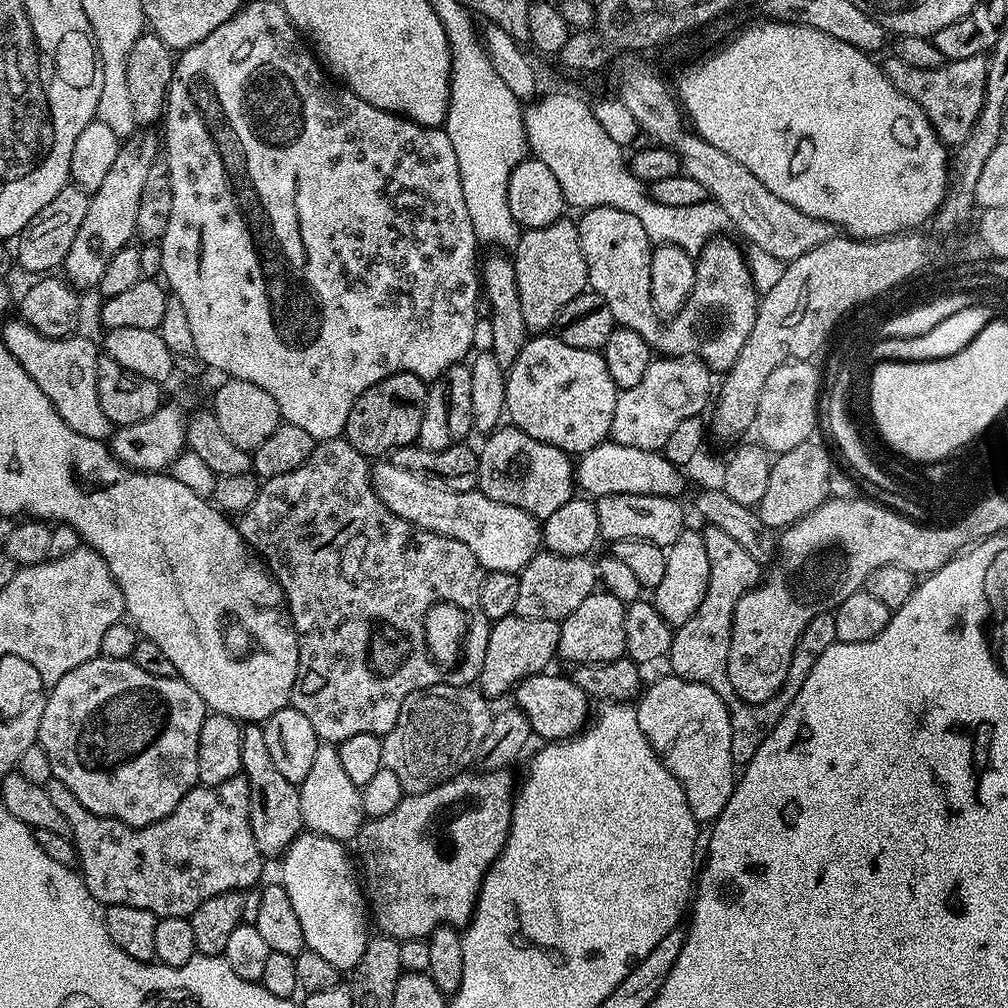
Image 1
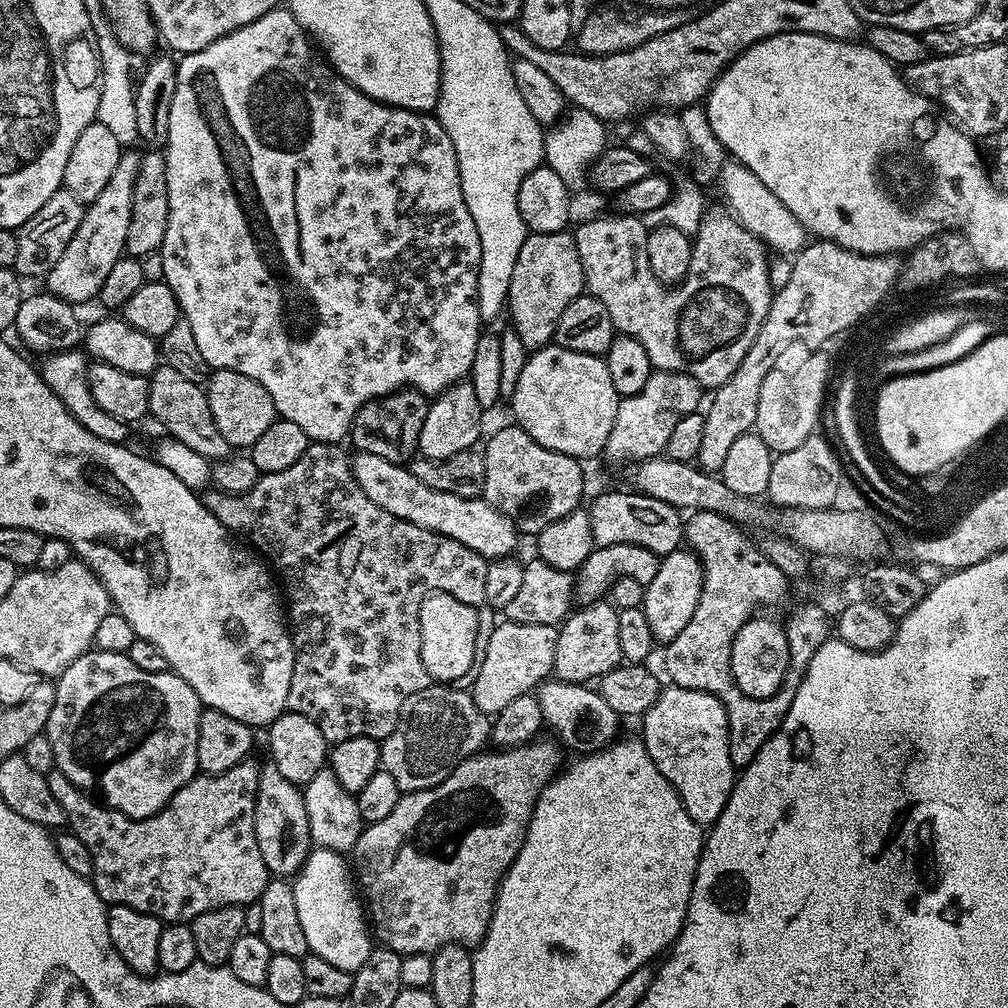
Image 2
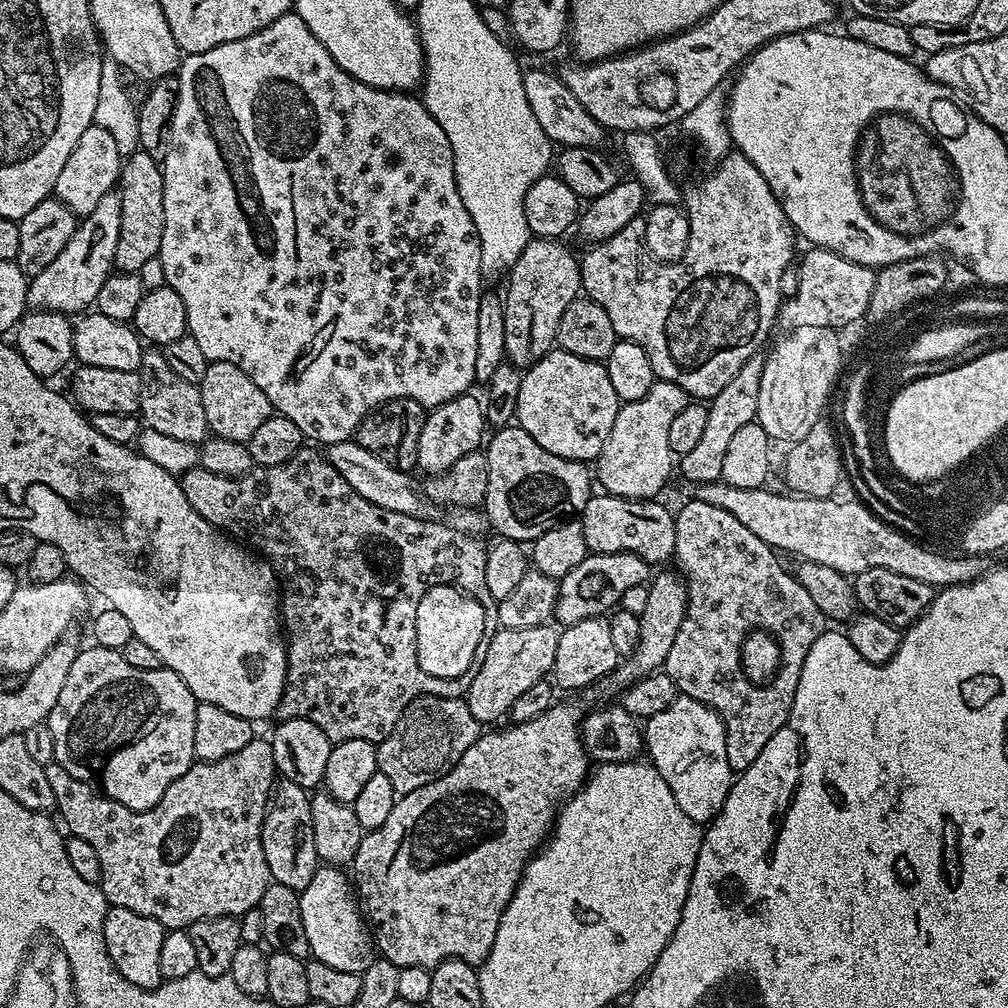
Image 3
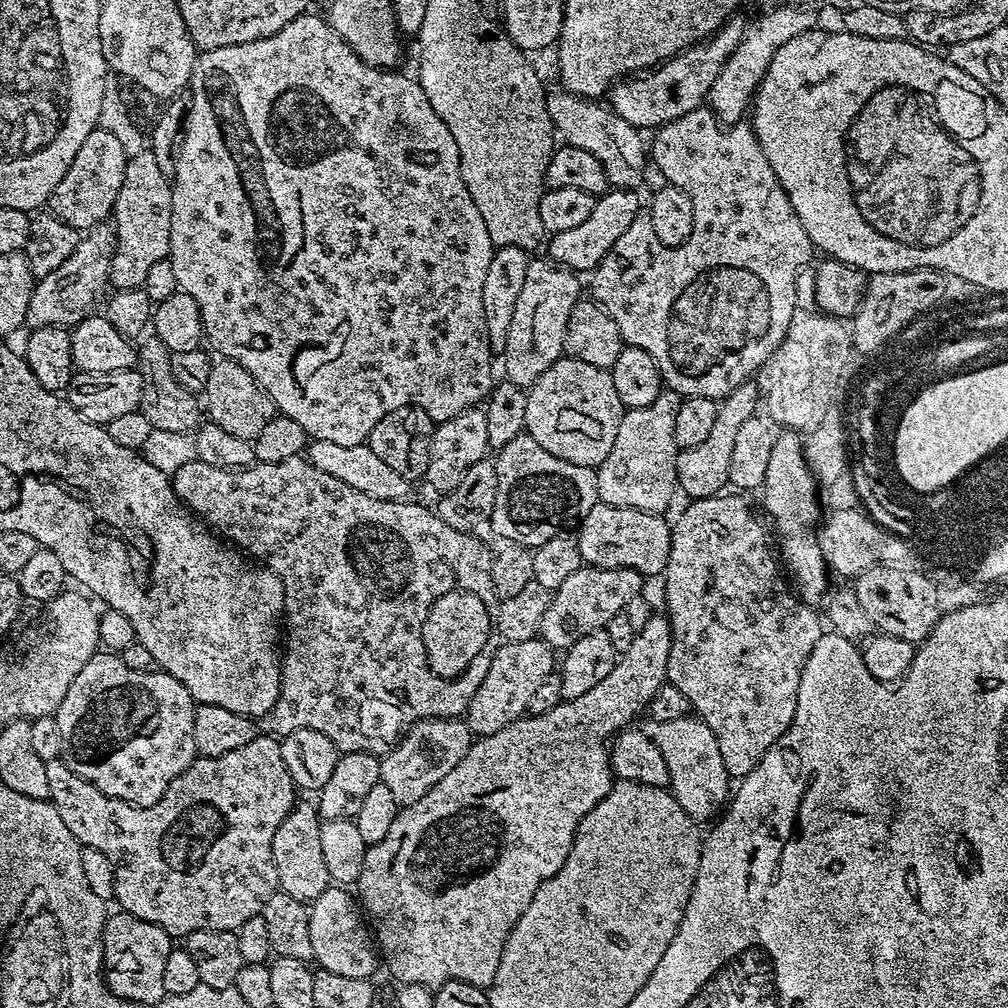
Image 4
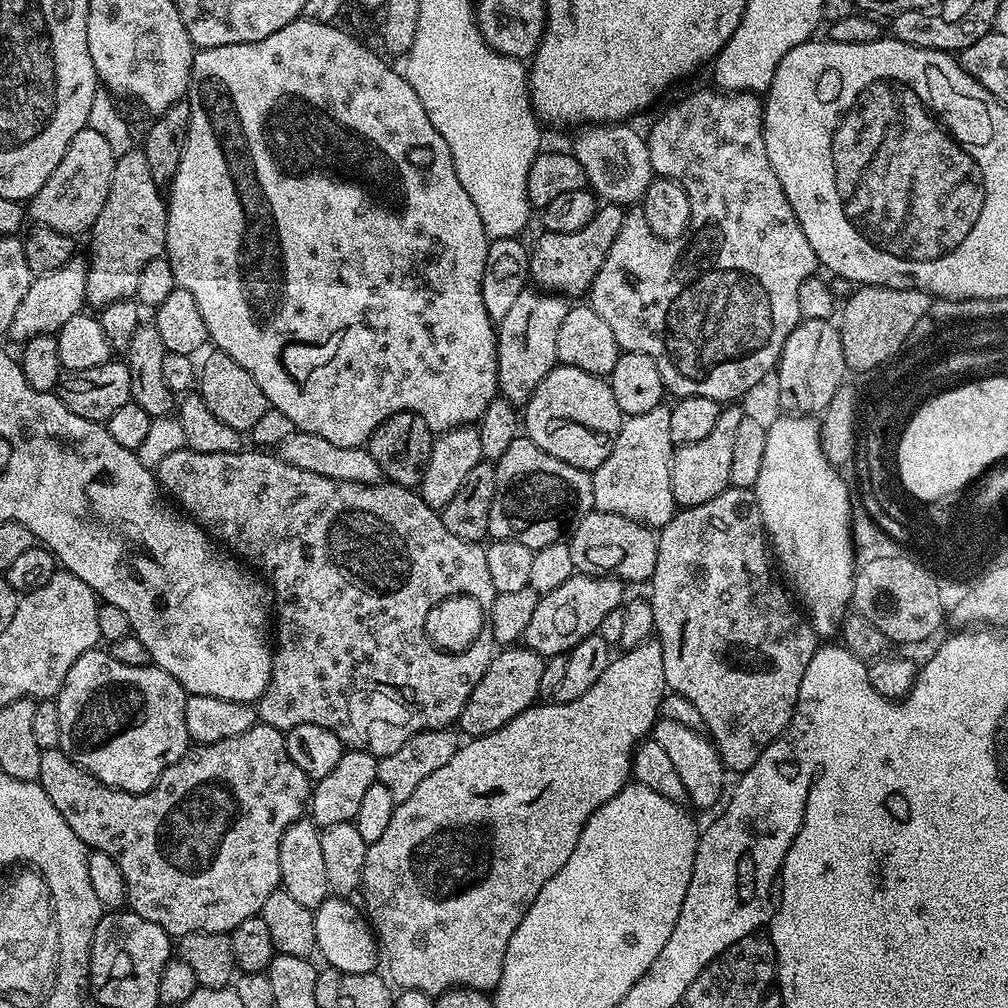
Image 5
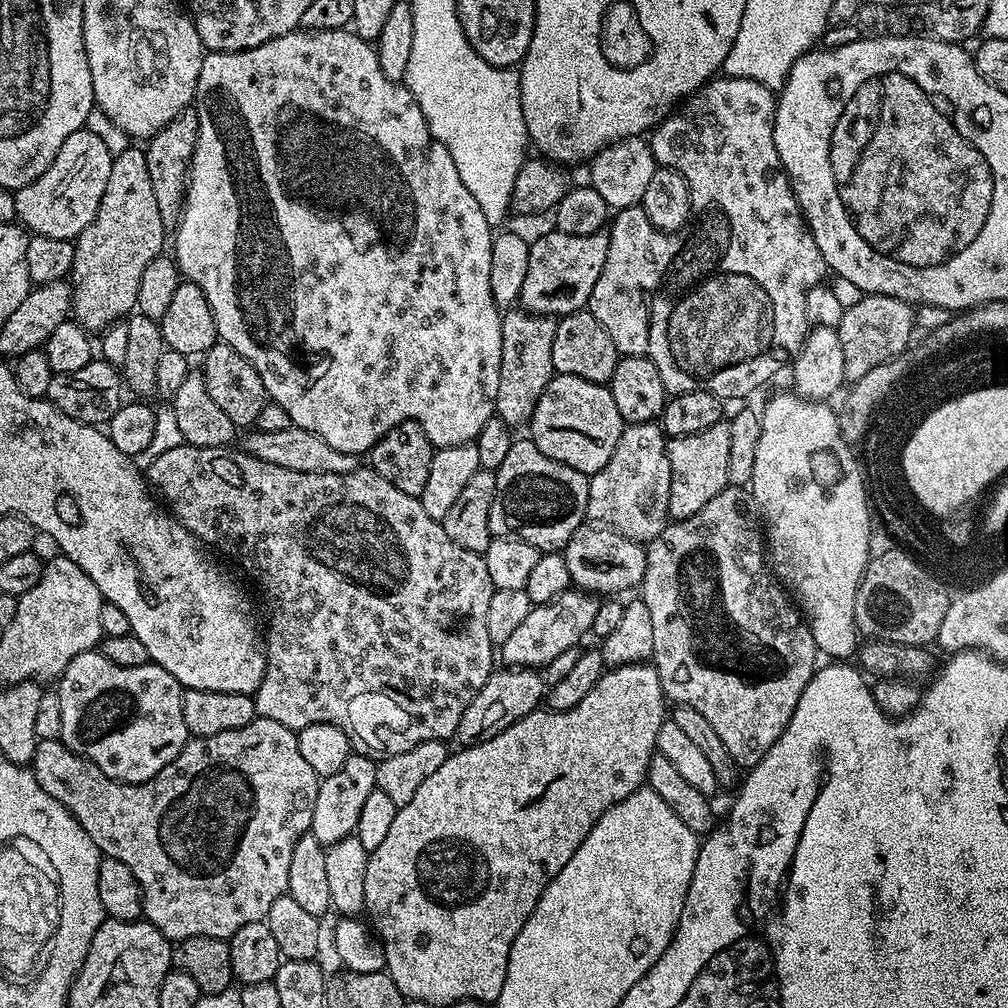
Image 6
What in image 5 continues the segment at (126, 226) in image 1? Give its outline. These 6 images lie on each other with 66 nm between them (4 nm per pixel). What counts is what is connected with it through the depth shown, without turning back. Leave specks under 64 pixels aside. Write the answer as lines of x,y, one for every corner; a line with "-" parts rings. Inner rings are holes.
73,255
68,263
58,270
41,272
33,279
30,290
18,302
18,310
14,310
14,318
10,318
10,326
6,333
7,339
23,342
35,336
50,336
60,331
70,318
85,311
86,308
86,274
88,266
85,257

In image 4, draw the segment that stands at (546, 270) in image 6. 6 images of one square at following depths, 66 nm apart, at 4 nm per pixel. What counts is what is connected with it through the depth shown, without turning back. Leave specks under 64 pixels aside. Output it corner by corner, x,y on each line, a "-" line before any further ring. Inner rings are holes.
618,188
609,189
596,199
594,209
590,216
579,226
571,230
553,233
548,244
547,255
553,263
567,267
580,274
593,271
600,264
602,258
614,246
618,238
630,227
636,216
641,215
642,200
636,197
635,191
626,191
-
585,272
585,273
584,273

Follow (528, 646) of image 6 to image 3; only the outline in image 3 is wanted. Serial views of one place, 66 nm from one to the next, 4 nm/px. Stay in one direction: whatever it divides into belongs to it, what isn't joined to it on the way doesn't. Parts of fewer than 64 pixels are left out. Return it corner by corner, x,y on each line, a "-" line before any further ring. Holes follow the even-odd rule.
615,552
610,555
589,554
558,582
560,597
554,613
555,623
567,626
574,622
582,622
586,618
611,613
619,605
622,594
630,590
630,586
648,584
649,580
650,566
633,552

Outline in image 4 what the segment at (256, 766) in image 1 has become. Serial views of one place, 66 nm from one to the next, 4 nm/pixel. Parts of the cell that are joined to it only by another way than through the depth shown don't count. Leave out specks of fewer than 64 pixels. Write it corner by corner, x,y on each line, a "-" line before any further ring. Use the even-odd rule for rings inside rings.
308,798
297,799
293,808
282,818
282,824
274,830
272,849
278,870
279,891
290,894
290,898
298,898
298,902
311,905
330,887
330,877
322,854
322,817
317,805
304,799

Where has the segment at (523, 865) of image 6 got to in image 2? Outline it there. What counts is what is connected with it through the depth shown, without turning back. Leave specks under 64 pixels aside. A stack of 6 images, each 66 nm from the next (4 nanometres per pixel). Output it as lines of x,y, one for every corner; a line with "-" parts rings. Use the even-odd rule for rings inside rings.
681,546
675,552
660,557
658,574
654,574
654,582
644,585
644,603
646,622
650,625
650,634
654,634
657,645
666,646
682,634
686,622
694,618
694,610
698,606
698,598
702,594
704,571
696,553
-
536,738
527,744
503,750
491,750
492,752
481,750
469,760
463,760
445,780
438,782
438,786
403,793
398,806
394,806
394,810
390,810
390,814
386,814
386,818
382,818
382,822
374,822
365,827
364,833
358,838
350,856
354,861
354,876
358,881
363,903
366,905
366,916
370,921
371,931
383,947
394,950
400,953
401,957
405,957
420,953
435,954
439,948
444,948
448,944
476,946
483,940
486,930
490,926
492,907
496,905
496,890
500,886
500,879
504,877
504,873
512,865
518,850
524,844
524,831
528,829
528,821
532,819
536,799
540,797
543,788
562,768
562,764
560,765
561,745
551,739
548,739
549,741
542,739

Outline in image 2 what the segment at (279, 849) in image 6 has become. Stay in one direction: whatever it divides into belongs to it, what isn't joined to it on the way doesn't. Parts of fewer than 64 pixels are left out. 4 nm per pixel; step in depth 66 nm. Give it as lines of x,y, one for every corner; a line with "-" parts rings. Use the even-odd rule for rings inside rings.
252,758
244,760
238,766
234,766
217,776
209,776
207,774
193,776
190,782
186,782
186,786
182,786
182,790
178,790
174,794
174,798
170,798
170,802
163,810
150,818
142,818
141,820
135,820
118,810
105,806
99,799
93,798
91,800
88,797
91,795
85,789
74,786
74,782
70,782
70,778
66,778
66,774
55,770
47,773
50,794
54,794
54,798
58,798
58,806
62,806
67,827
75,836
82,838
83,845
90,852
90,858
92,859
90,879
92,885
96,888
96,893
104,899
105,905
121,904
122,906
130,906
139,912
156,916
165,925
170,925
190,922
194,918
198,918
198,914
206,914
210,910
218,910
226,906
239,908
259,901
262,890
269,882
270,873
266,862
262,862
262,850
258,850
258,838
254,834
254,810
256,809
256,795
258,794
261,770
261,765
259,763
255,764
254,760

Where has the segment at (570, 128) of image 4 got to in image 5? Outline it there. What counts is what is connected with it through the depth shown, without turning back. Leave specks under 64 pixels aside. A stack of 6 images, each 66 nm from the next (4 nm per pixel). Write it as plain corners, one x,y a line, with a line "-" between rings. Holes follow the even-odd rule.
622,122
585,125
577,131
579,134
572,147
574,157
584,168
587,185
605,203
621,206
639,203
656,176
647,139
628,126

